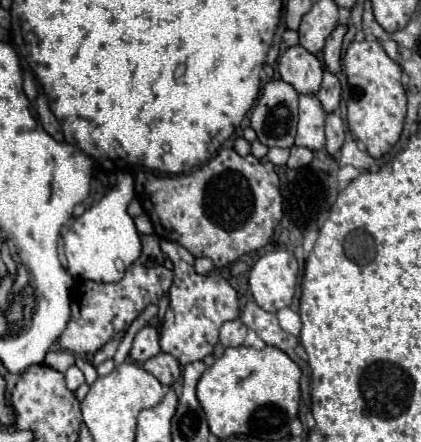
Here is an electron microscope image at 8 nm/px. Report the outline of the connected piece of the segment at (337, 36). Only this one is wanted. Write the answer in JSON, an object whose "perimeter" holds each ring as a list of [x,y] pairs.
{"perimeter":[[[339,23],[339,25],[335,27],[335,31],[329,35],[327,43],[325,43],[323,61],[325,61],[325,67],[327,67],[331,73],[337,73],[339,67],[341,67],[341,43],[343,43],[345,33],[347,33],[347,25]]]}

